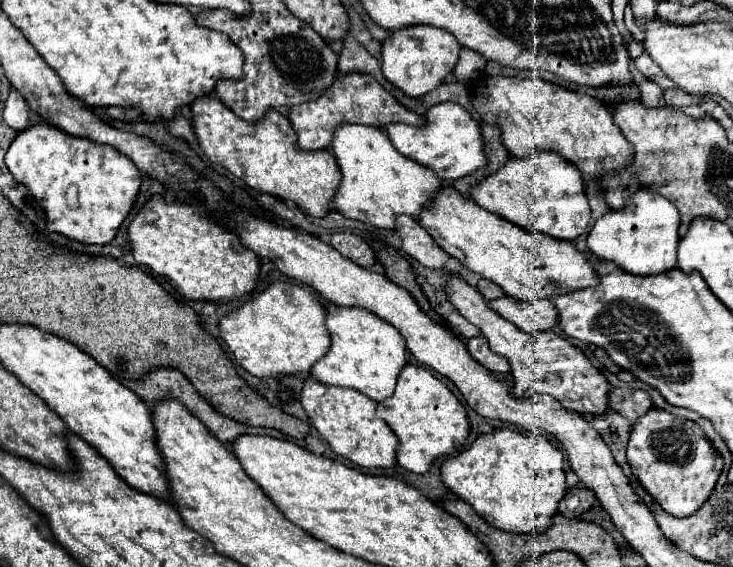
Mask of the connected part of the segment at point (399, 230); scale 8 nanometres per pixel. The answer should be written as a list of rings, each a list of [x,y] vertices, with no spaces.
[[[397,215],[395,219],[395,233],[403,241],[403,251],[423,263],[425,267],[441,269],[449,255],[433,241],[433,237],[409,215]]]

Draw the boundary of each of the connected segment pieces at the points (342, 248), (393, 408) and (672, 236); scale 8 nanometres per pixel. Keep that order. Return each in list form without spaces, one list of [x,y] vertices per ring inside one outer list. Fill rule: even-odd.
[[[333,233],[331,245],[349,261],[361,265],[361,267],[371,267],[375,263],[375,253],[373,249],[353,233]]]
[[[405,365],[397,377],[395,393],[377,403],[375,415],[383,419],[399,439],[397,463],[415,473],[425,473],[439,455],[451,455],[461,449],[469,435],[469,421],[459,399],[441,379],[419,365]]]
[[[649,187],[637,189],[619,211],[607,211],[587,235],[587,247],[599,259],[613,261],[633,275],[655,275],[677,265],[679,211]]]

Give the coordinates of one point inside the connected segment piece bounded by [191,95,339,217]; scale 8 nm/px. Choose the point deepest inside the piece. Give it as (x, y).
(263, 154)

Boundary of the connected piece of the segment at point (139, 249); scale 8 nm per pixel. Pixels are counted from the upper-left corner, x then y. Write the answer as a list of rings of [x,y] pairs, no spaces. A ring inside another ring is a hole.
[[[151,195],[131,219],[127,233],[135,261],[171,279],[171,285],[185,299],[229,301],[249,293],[257,283],[259,257],[235,233],[225,231],[193,205],[167,203],[161,195]]]

